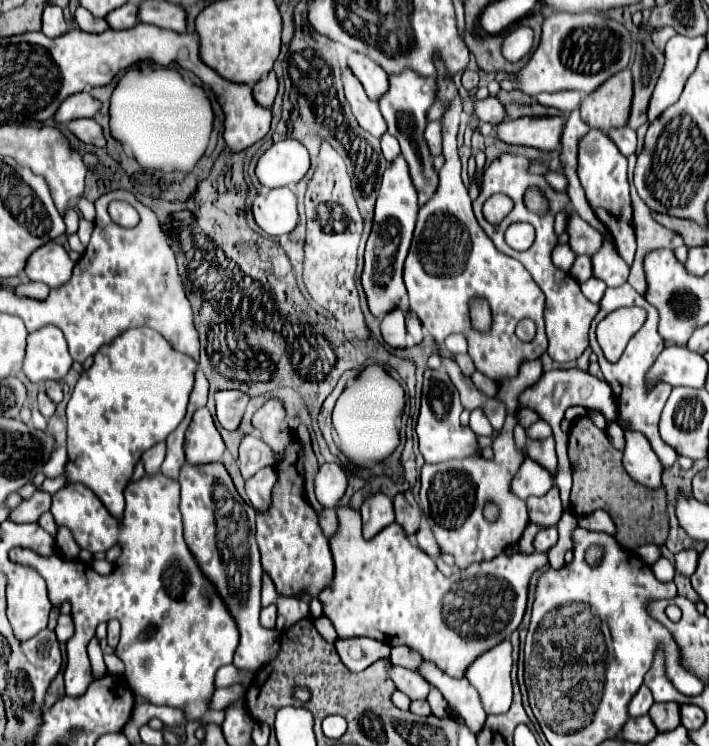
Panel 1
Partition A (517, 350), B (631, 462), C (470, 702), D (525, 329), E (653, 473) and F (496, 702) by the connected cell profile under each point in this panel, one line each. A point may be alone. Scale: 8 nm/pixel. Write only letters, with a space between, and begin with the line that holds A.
A
B E
C
D
F

